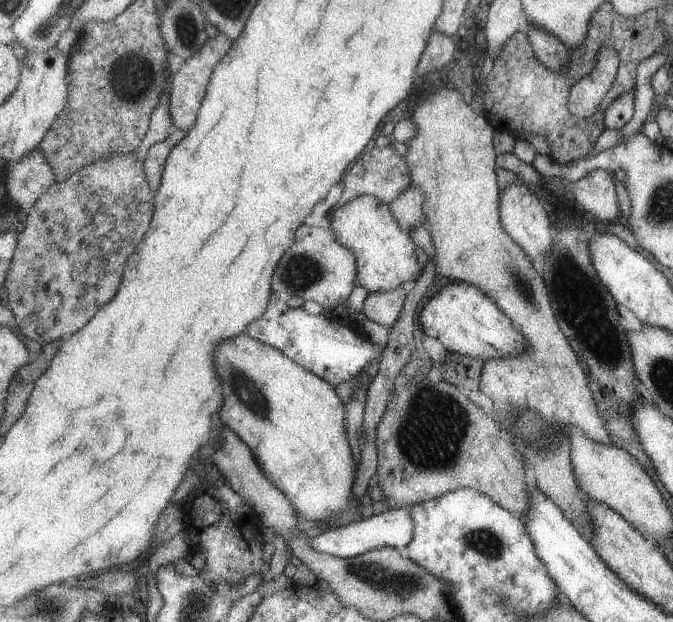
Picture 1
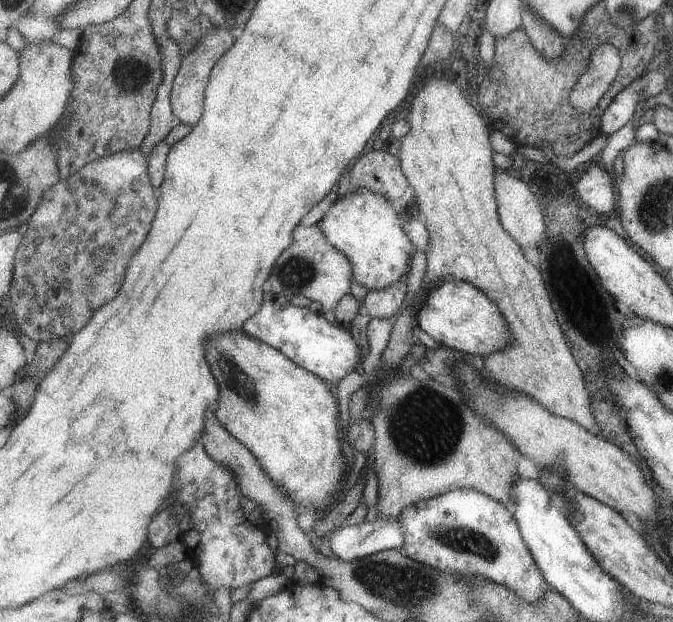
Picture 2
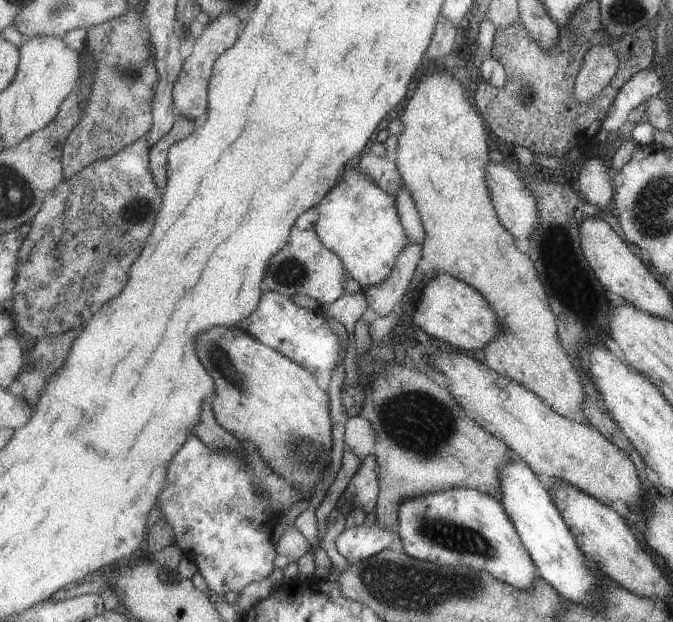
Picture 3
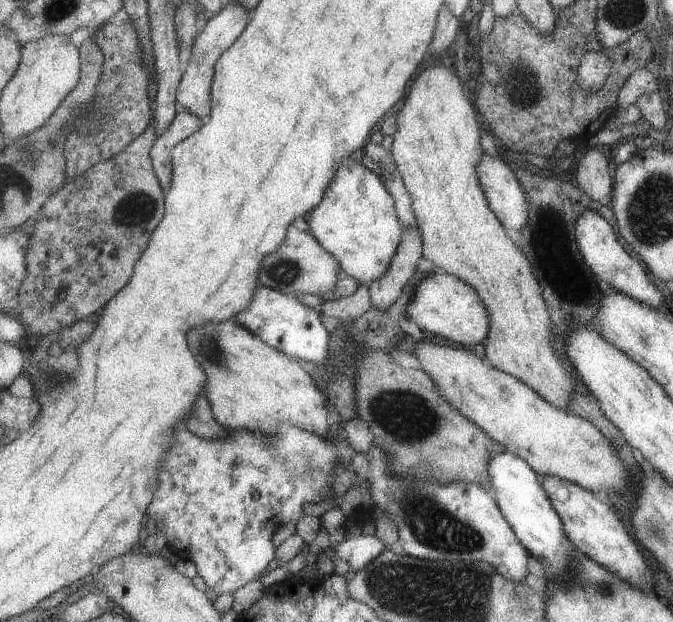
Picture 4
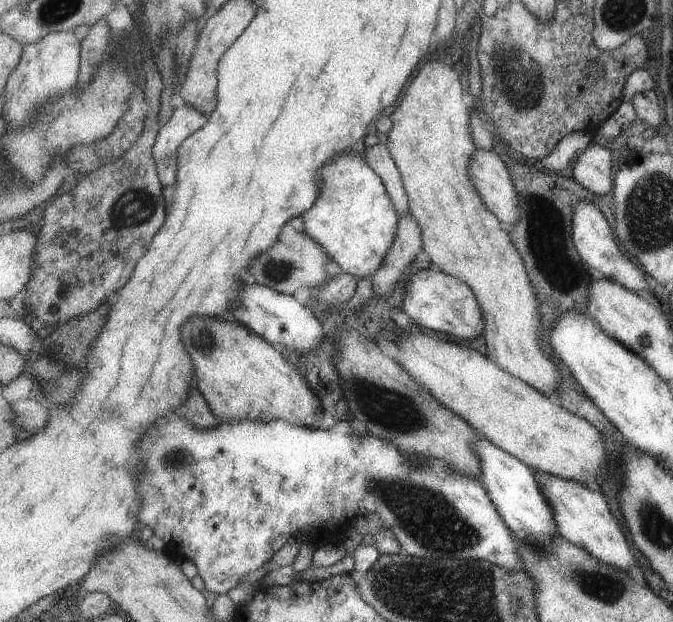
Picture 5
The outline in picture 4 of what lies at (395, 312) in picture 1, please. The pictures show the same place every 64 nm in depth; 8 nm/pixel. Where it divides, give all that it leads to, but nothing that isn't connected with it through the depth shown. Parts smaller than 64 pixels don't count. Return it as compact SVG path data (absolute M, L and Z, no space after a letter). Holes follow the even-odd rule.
M409 230L403 238L403 244L399 246L399 252L395 254L395 260L391 264L391 272L383 280L377 280L369 288L369 298L373 310L383 312L387 316L389 308L395 306L395 302L401 298L405 286L411 282L413 274L417 272L419 258L423 258L425 252L425 240L421 230Z

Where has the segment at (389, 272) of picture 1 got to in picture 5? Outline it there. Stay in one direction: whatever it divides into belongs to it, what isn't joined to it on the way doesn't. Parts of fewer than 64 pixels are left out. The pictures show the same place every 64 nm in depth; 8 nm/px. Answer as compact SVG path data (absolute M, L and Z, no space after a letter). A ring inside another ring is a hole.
M343 154L333 162L333 166L323 170L323 196L315 208L303 214L303 222L307 224L307 232L323 244L343 272L363 280L373 278L379 268L387 264L395 240L399 240L401 216L393 206L385 182L365 162L365 154Z

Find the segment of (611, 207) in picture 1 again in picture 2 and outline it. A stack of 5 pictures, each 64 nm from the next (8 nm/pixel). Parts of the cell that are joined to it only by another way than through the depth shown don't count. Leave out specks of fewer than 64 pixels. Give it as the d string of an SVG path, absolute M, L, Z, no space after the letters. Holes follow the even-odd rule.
M589 166L589 170L585 170L585 174L577 180L575 184L575 194L577 198L583 202L583 206L589 210L589 212L599 212L607 214L613 212L617 214L617 204L613 202L613 184L611 184L611 178L605 174L605 170L601 166Z

